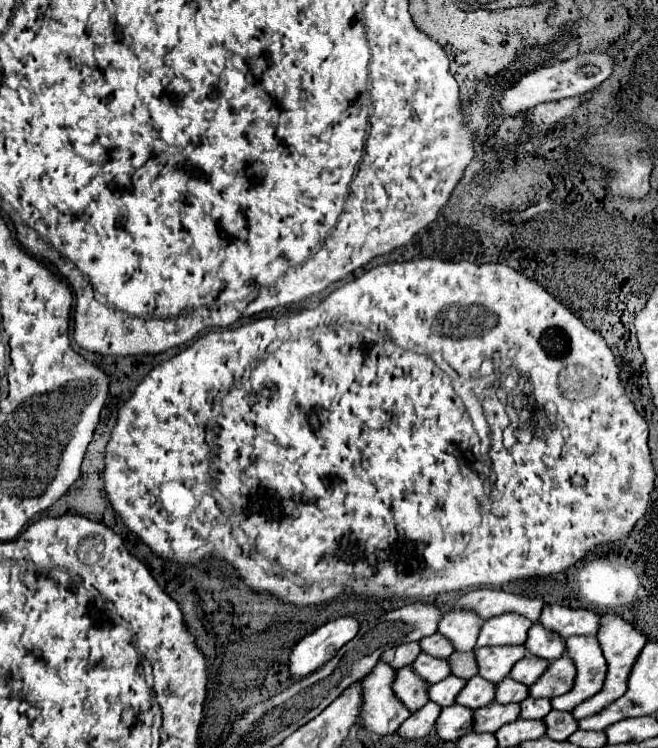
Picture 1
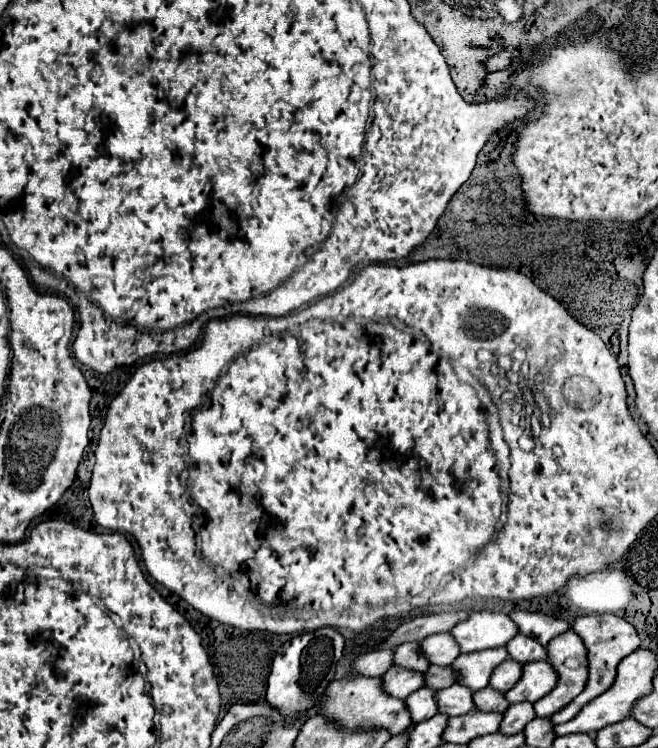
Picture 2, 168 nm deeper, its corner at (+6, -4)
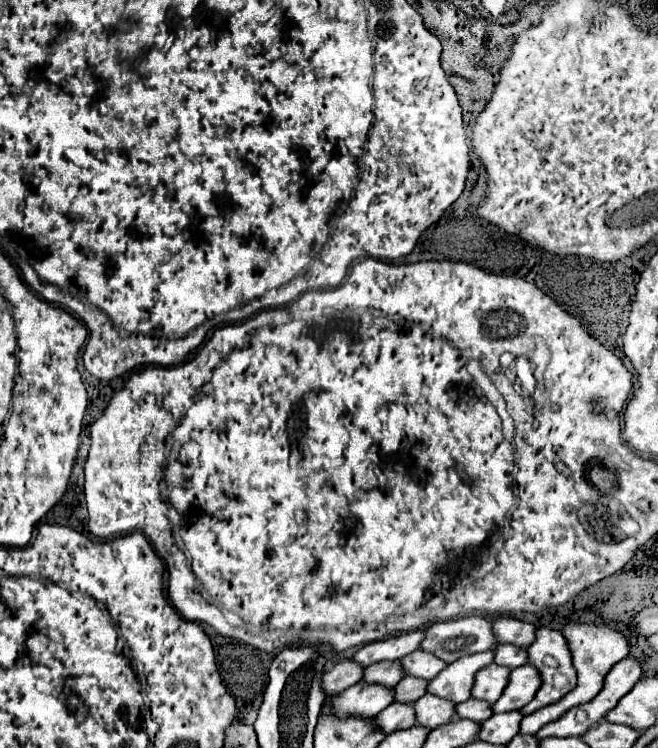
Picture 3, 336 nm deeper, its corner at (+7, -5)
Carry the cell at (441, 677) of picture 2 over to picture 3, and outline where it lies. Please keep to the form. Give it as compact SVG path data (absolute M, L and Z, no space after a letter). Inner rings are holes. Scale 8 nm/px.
M404 677L396 687L394 687L394 691L396 691L396 701L410 701L410 703L414 703L416 699L420 699L424 693L426 693L426 689L428 689L428 681L426 679L422 679L422 677Z

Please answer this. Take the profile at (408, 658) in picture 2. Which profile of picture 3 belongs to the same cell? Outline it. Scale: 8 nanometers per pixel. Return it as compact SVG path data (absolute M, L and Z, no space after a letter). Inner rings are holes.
M380 661L364 671L364 681L382 683L386 687L394 687L402 677L406 677L402 661Z

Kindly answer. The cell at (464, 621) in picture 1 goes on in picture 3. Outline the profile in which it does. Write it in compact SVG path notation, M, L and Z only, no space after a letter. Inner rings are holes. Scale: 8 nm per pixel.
M418 649L414 653L410 653L408 657L402 659L404 671L406 675L414 675L414 677L426 677L428 681L434 679L444 667L446 663L438 657L434 657L434 653L428 653L424 649Z

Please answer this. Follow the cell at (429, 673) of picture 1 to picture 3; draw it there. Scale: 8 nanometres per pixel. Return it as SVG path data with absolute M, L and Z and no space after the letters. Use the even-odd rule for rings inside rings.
M360 681L334 697L332 703L340 717L374 717L380 709L394 703L394 689L380 683Z

